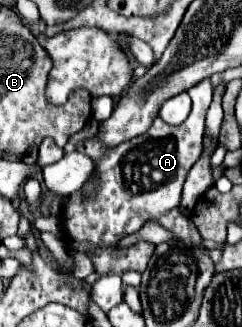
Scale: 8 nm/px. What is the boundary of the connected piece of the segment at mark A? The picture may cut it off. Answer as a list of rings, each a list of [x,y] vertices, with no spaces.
[[[203,79],[201,83],[191,87],[189,95],[192,100],[191,113],[187,121],[177,127],[165,125],[165,121],[157,117],[147,133],[131,141],[125,141],[115,149],[101,149],[97,137],[87,139],[77,147],[77,151],[83,151],[93,159],[95,173],[101,181],[101,189],[99,195],[93,199],[83,199],[83,193],[79,191],[71,193],[65,199],[61,225],[69,235],[69,249],[75,253],[75,277],[85,279],[93,273],[93,263],[85,253],[87,245],[115,245],[125,235],[139,231],[147,219],[161,217],[179,205],[185,177],[203,151],[205,111],[208,110],[213,97],[213,87],[209,79]]]

